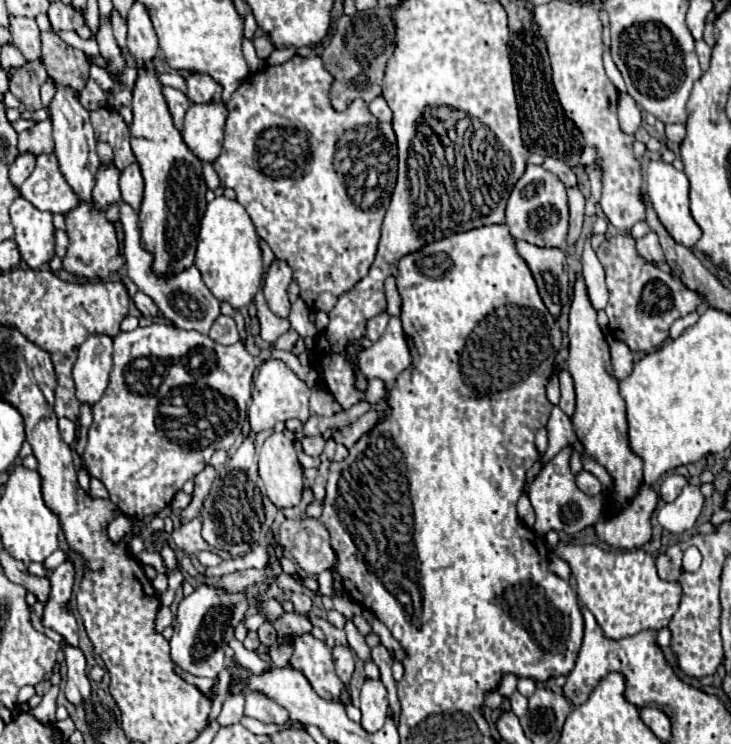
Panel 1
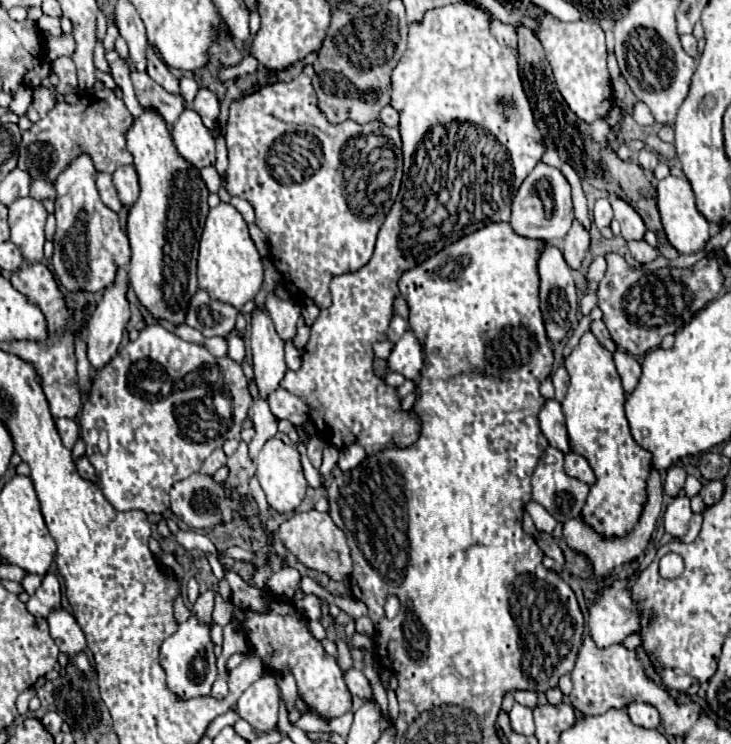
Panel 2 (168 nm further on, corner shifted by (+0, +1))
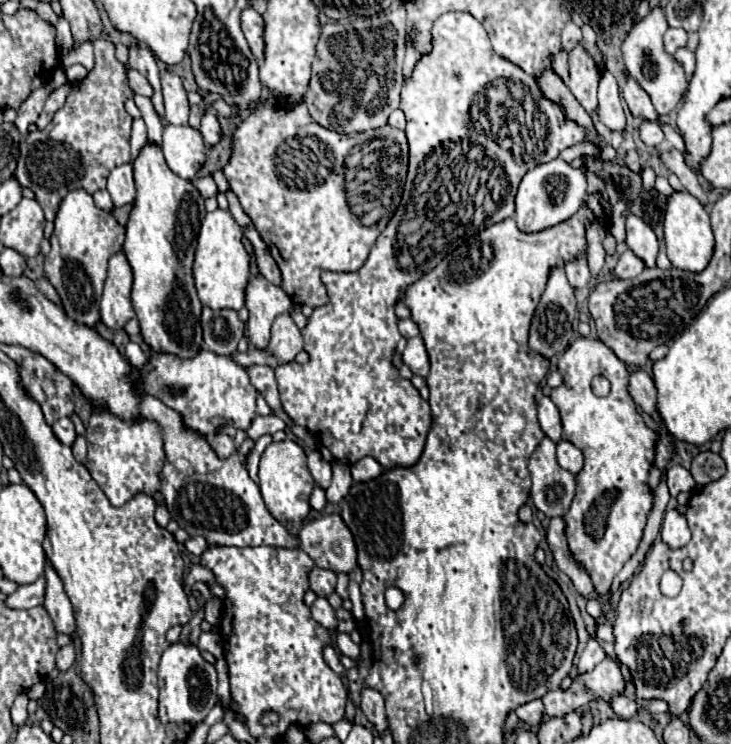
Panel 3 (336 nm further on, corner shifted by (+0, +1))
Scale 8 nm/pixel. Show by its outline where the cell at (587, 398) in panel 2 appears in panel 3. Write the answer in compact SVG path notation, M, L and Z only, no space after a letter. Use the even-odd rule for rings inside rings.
M585 336L577 338L559 358L559 372L563 374L563 388L567 390L553 390L551 400L561 412L563 438L571 442L573 446L577 446L585 456L585 466L575 476L577 494L573 498L573 506L569 508L569 514L565 516L569 548L571 548L573 558L589 570L593 584L595 584L595 592L607 594L613 578L619 574L623 564L635 554L641 542L641 536L643 536L647 516L653 506L653 492L647 486L647 476L649 476L649 468L653 466L653 458L655 458L657 434L651 428L647 428L641 414L637 412L633 398L629 398L627 366L601 340L591 340ZM595 376L605 376L611 382L609 396L599 398L591 392L591 380Z

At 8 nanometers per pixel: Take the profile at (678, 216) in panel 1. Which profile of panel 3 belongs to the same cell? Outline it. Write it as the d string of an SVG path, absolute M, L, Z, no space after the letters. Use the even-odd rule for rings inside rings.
M687 190L673 192L667 200L663 224L665 224L665 246L667 246L667 256L671 264L679 270L701 272L709 264L709 258L713 256L713 246L715 246L709 214L701 206L701 202L695 196L691 196Z

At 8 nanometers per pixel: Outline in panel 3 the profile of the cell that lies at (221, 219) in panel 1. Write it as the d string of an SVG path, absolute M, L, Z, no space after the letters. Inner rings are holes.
M217 208L213 212L207 212L199 230L193 262L193 276L199 300L213 310L241 310L245 306L245 288L249 284L249 264L251 254L243 246L243 228L233 220L229 210Z

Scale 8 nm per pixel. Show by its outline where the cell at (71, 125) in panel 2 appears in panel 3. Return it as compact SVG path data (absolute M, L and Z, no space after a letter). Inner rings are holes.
M105 38L93 40L95 68L89 76L73 84L65 106L53 116L45 130L29 132L21 142L21 156L17 160L15 178L21 186L31 188L41 204L45 218L53 220L61 198L73 188L85 188L91 194L105 188L105 180L113 166L131 162L129 136L131 116L123 108L125 98L131 96L127 86L125 66L115 58L113 42Z

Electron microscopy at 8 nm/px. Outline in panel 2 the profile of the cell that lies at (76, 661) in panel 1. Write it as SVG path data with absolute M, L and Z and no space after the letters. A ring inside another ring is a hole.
M63 606L53 610L53 614L49 614L47 622L49 622L51 638L55 640L55 644L59 646L61 652L73 656L73 654L79 654L85 650L85 634L79 628L73 614L67 612Z

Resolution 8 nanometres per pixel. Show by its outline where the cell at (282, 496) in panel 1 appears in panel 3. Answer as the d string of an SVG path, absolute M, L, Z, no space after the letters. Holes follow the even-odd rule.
M285 440L285 442L271 442L259 462L259 488L265 500L267 510L271 512L271 516L279 522L287 520L287 522L301 522L309 516L311 506L309 506L309 494L313 490L315 482L313 476L307 468L307 458L305 458L305 450L293 442L293 440Z

